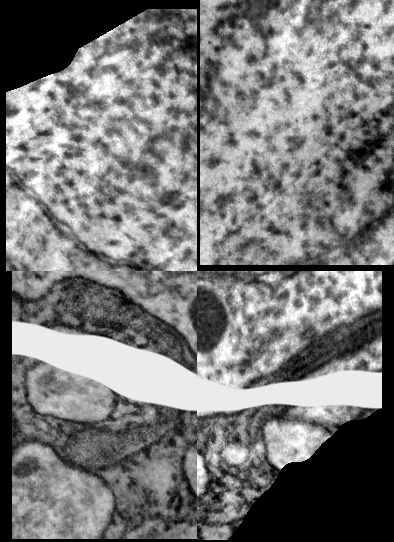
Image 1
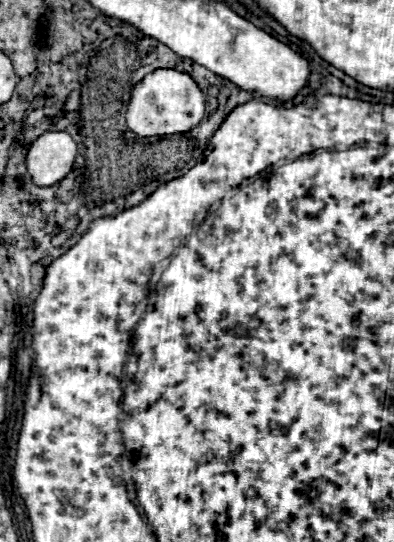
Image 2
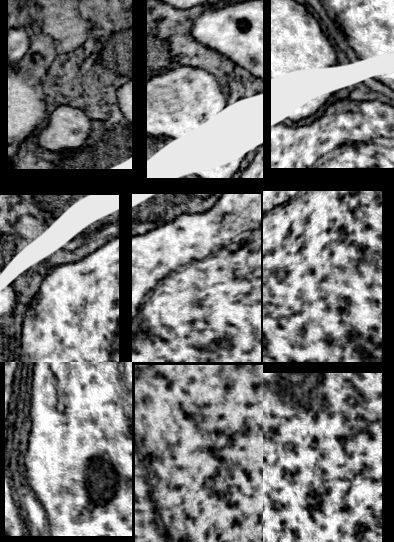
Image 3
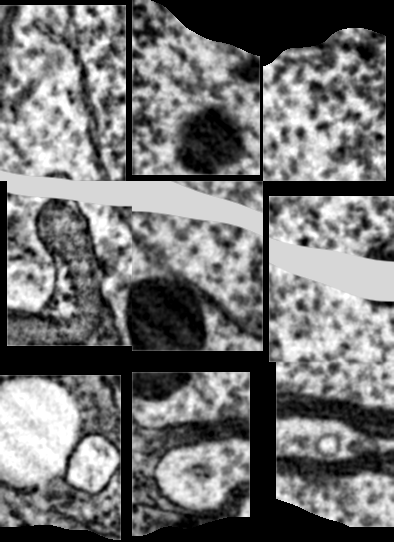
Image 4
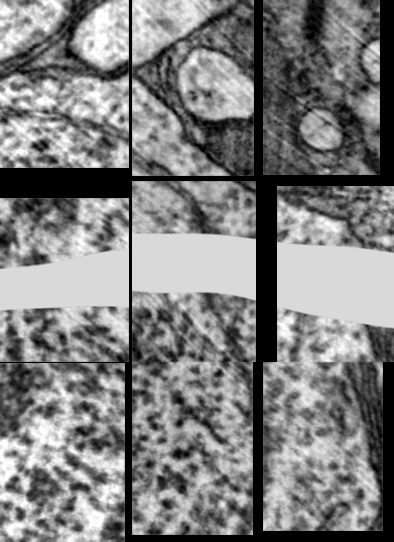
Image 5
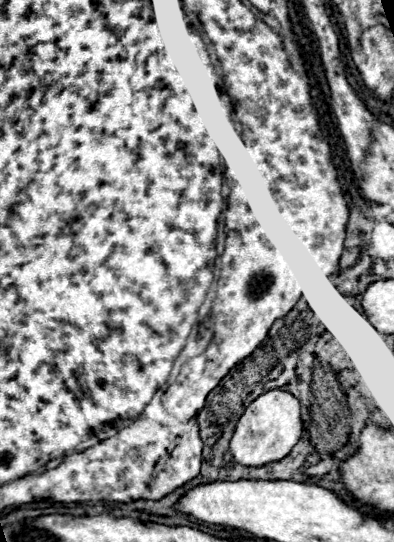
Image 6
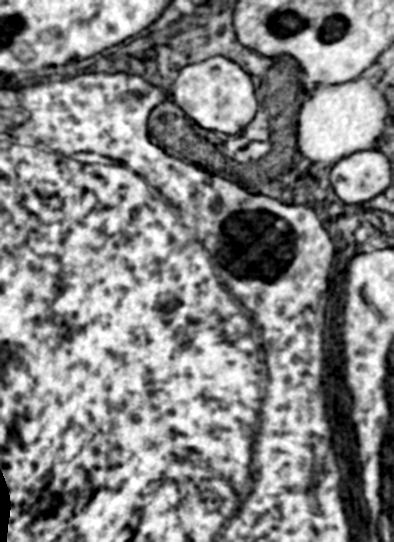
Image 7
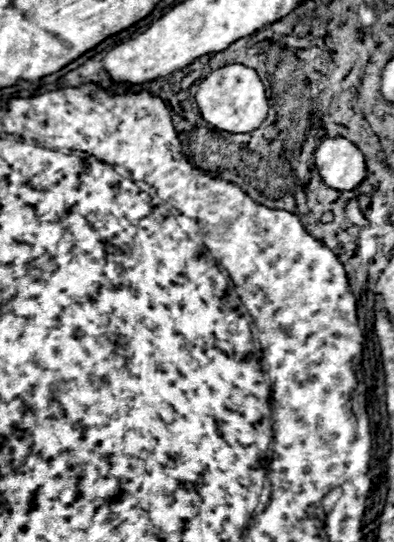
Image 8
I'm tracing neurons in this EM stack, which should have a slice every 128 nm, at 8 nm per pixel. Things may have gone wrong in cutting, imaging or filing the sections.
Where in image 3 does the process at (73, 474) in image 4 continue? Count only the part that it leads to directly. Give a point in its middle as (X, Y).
(70, 126)

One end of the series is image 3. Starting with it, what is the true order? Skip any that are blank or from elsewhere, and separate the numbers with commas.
3, 5, 2, 8, 6, 1, 7, 4

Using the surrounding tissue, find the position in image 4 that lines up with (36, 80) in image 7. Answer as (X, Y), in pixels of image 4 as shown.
(11, 74)

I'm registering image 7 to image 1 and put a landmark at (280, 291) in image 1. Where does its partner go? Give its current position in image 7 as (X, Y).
(276, 334)

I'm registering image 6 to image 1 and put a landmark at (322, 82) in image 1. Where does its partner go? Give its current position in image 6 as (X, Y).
(46, 126)

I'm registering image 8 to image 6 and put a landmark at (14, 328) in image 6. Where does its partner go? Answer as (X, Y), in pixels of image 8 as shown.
(25, 271)

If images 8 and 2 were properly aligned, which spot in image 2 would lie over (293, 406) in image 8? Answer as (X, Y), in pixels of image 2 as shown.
(100, 407)

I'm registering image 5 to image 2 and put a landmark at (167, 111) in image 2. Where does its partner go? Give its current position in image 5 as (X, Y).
(216, 90)

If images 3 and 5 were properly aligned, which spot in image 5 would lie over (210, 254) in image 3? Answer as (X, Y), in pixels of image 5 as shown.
(184, 202)

